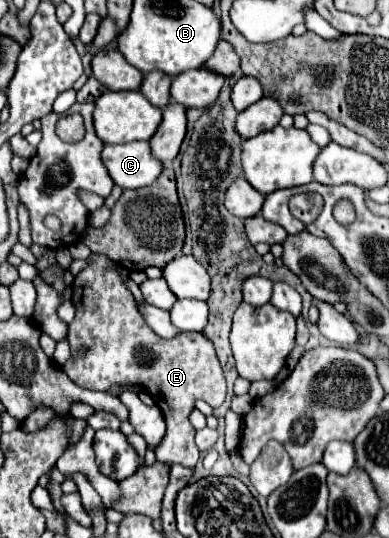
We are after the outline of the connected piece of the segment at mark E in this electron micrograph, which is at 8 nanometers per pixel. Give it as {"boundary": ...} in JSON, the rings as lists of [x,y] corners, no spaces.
{"boundary":[[[91,254],[89,266],[75,276],[71,300],[75,306],[75,318],[69,324],[67,340],[71,346],[71,360],[65,364],[65,374],[77,386],[89,388],[89,390],[109,390],[111,386],[117,386],[117,384],[143,386],[141,390],[143,392],[147,390],[147,394],[161,408],[165,422],[167,422],[167,434],[155,450],[157,460],[193,468],[199,460],[199,450],[193,442],[195,428],[189,422],[189,414],[195,408],[195,400],[205,400],[211,406],[221,406],[225,402],[225,376],[223,376],[221,364],[217,360],[217,354],[213,350],[213,344],[205,338],[203,332],[183,332],[169,340],[157,336],[145,324],[143,316],[137,312],[133,294],[121,282],[121,278],[115,270],[115,264],[109,258],[103,258],[99,254]]]}

